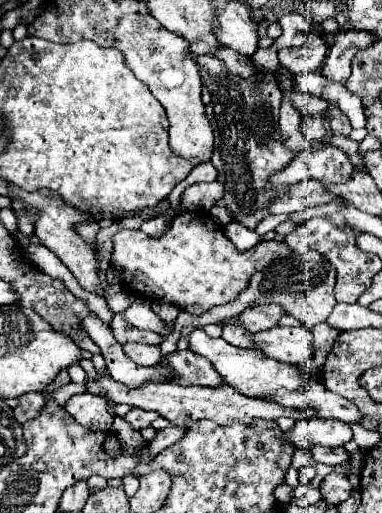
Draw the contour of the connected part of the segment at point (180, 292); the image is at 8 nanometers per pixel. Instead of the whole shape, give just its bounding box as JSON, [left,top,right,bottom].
[112,211,292,315]

